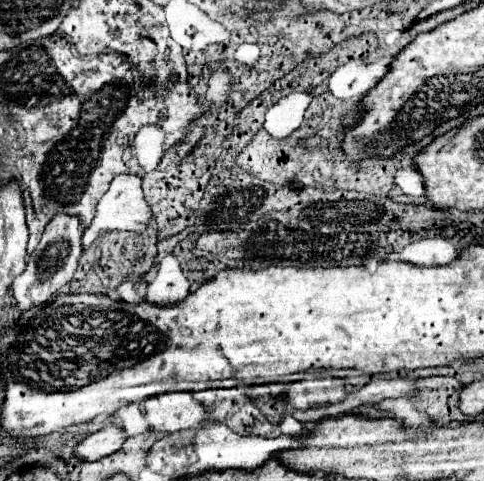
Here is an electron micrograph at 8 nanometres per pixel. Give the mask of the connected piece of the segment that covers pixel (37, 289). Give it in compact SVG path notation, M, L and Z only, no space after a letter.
M55 215L51 223L45 227L43 239L37 245L37 249L29 255L27 267L21 277L13 281L13 295L17 299L19 313L29 311L31 307L43 307L49 305L55 297L55 293L67 285L73 279L73 273L77 269L77 261L81 257L81 225L77 217L71 215Z

